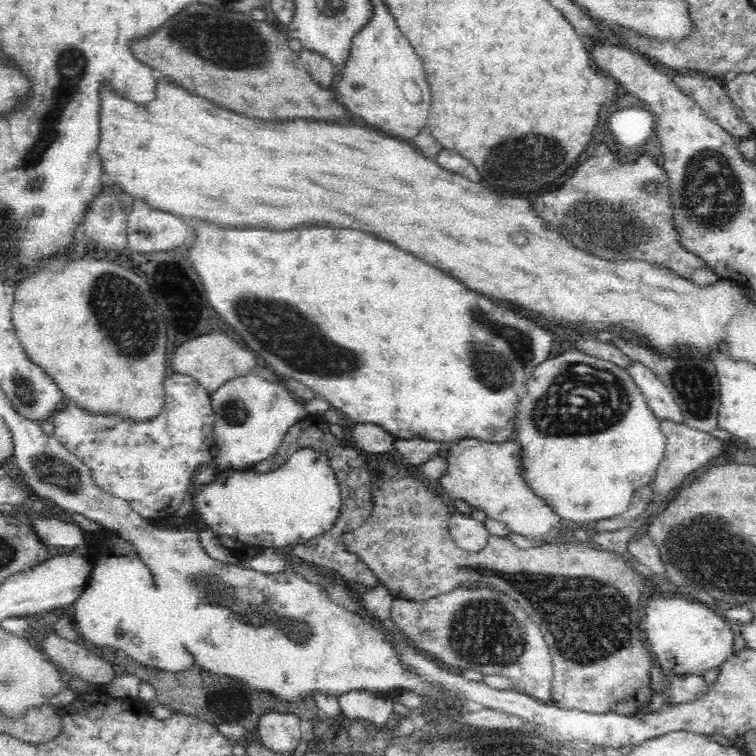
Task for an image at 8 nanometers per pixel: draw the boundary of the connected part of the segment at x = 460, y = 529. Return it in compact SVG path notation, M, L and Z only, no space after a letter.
M453 509L448 527L457 546L474 553L486 548L491 535L485 527L485 522L474 519L471 514Z

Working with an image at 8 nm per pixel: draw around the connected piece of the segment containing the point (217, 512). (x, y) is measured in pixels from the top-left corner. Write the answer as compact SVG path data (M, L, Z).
M302 448L292 454L284 468L274 472L223 472L196 494L194 504L206 526L216 534L246 544L282 548L308 542L330 530L342 499L329 458L312 448Z

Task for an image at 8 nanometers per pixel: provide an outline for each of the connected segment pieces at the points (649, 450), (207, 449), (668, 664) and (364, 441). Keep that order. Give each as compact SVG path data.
M568 350L568 352L564 352L564 354L557 357L548 357L548 360L536 366L532 371L532 376L530 376L530 382L528 382L528 396L520 400L516 414L518 416L515 422L515 431L522 450L521 475L523 479L532 489L532 492L537 494L560 518L576 522L582 528L592 526L599 519L612 518L626 512L636 490L650 485L655 479L658 466L660 466L665 453L667 438L662 432L661 420L658 420L656 415L649 409L646 399L627 369L581 350Z
M170 372L164 382L164 392L164 406L152 420L134 422L115 414L90 416L90 412L80 410L71 400L65 400L52 416L55 426L53 436L90 468L92 478L99 488L123 498L138 514L152 521L158 518L170 520L188 509L184 506L184 500L190 498L188 488L196 468L203 462L215 459L218 454L213 431L215 414L211 407L211 395L206 388L188 374Z
M670 590L672 594L666 594L666 596L670 596L670 598L666 598L666 596L654 596L650 602L648 602L648 606L646 606L646 618L644 618L644 632L646 632L646 642L649 647L649 651L651 652L651 656L653 660L659 665L659 667L665 671L666 674L673 675L702 675L707 670L712 670L712 668L719 667L723 662L726 662L726 659L729 656L732 656L734 653L732 651L732 646L734 646L734 635L728 623L726 623L726 619L722 616L719 609L716 607L711 607L710 605L705 605L697 600L693 600L691 598L686 597L682 594L674 594L673 590Z
M356 423L352 427L354 446L364 453L388 454L394 451L396 437L386 432L381 426L372 423Z

